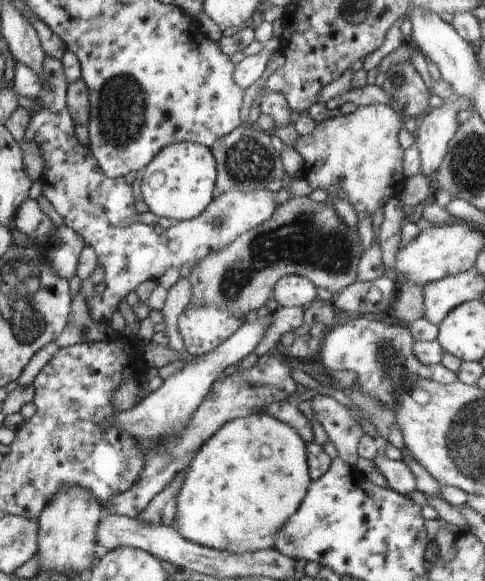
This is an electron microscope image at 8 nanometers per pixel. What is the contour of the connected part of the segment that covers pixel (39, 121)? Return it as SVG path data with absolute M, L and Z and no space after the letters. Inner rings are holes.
M45 55L42 67L43 90L38 95L42 101L42 107L38 113L31 115L30 126L24 135L23 143L36 143L40 148L40 155L44 158L44 174L41 179L42 197L49 201L58 215L62 217L64 225L76 231L86 245L93 247L98 258L98 265L104 269L104 280L106 290L104 293L95 294L87 301L87 307L91 311L91 317L96 322L110 323L112 315L117 311L118 303L126 300L127 295L135 291L138 286L147 281L158 281L162 275L170 268L181 269L182 265L188 263L190 266L197 266L206 255L224 249L230 245L236 237L255 229L260 223L266 223L276 213L280 204L275 200L276 193L270 189L256 189L256 191L228 191L215 195L210 206L200 213L196 218L180 221L168 229L160 227L158 224L144 225L139 221L140 213L137 212L133 189L126 183L124 178L108 179L102 169L100 169L95 155L91 149L81 145L75 133L75 121L72 120L70 109L67 107L67 77L64 76L63 63L61 60L52 59ZM130 219L131 223L121 227L123 220Z

